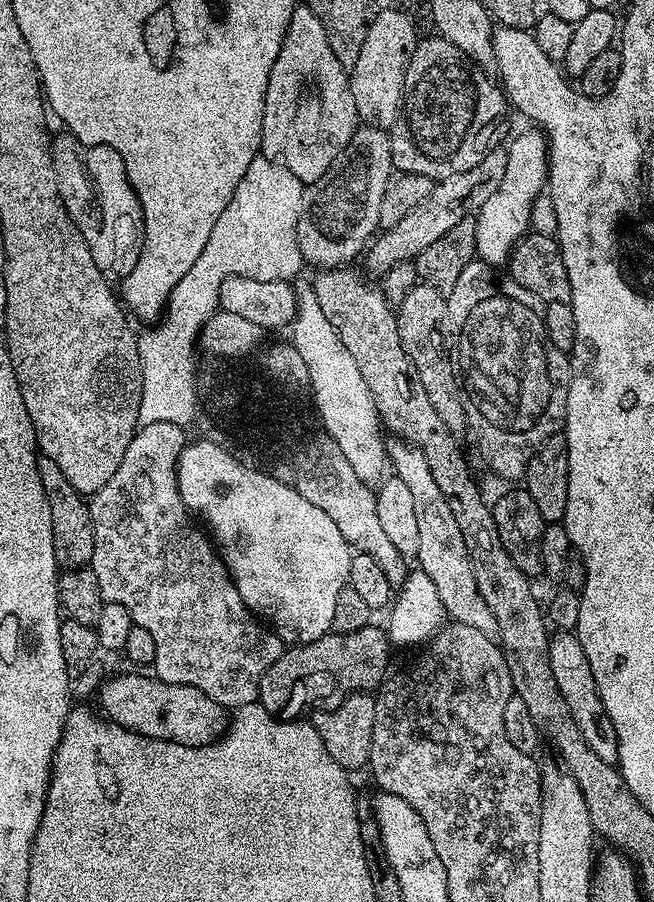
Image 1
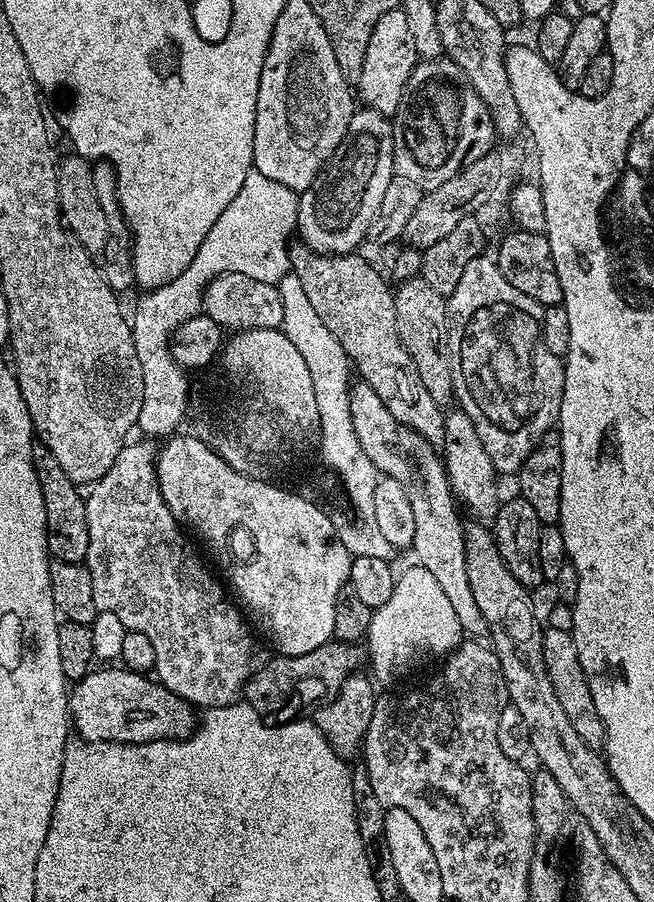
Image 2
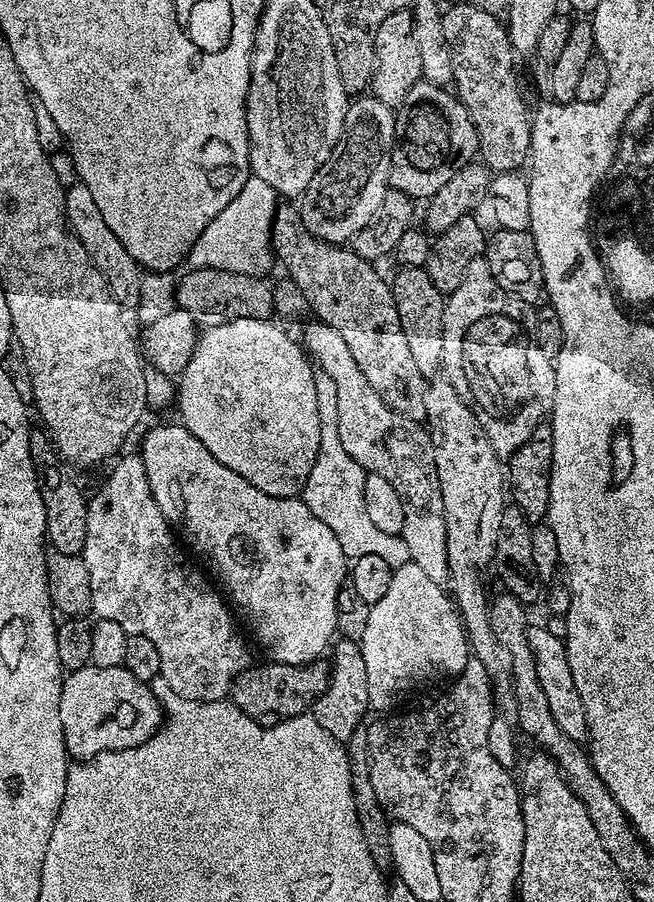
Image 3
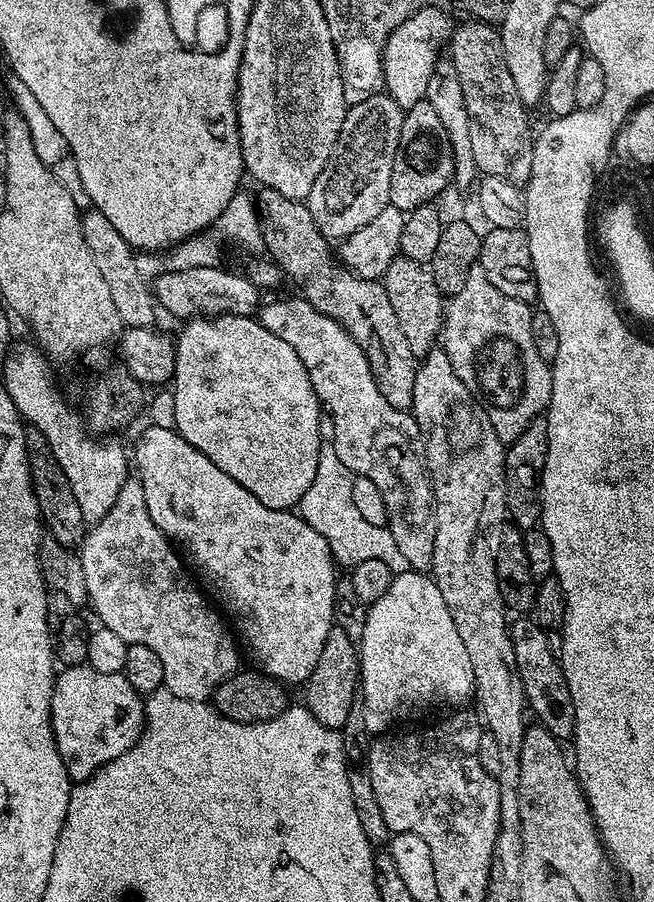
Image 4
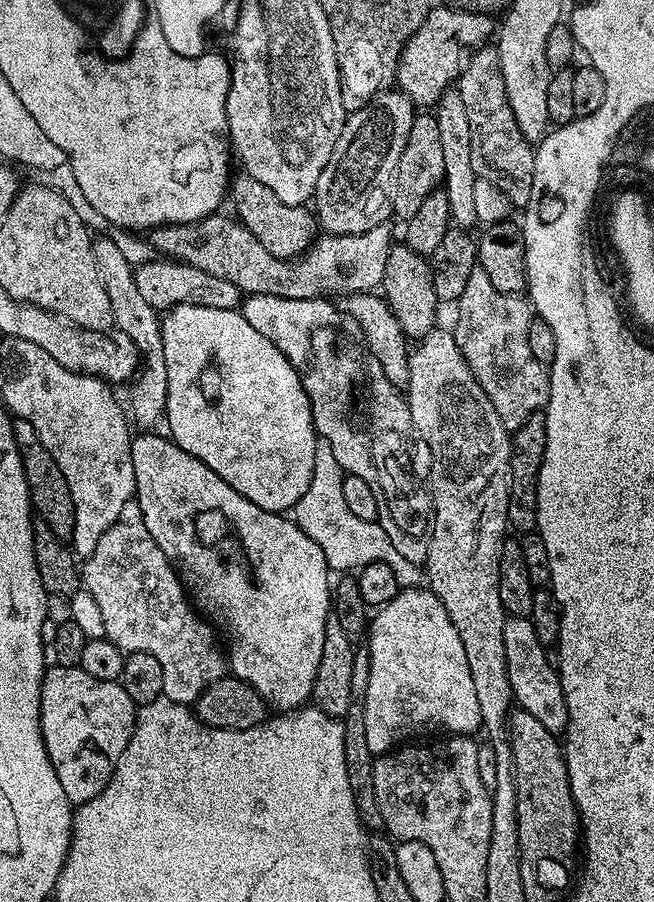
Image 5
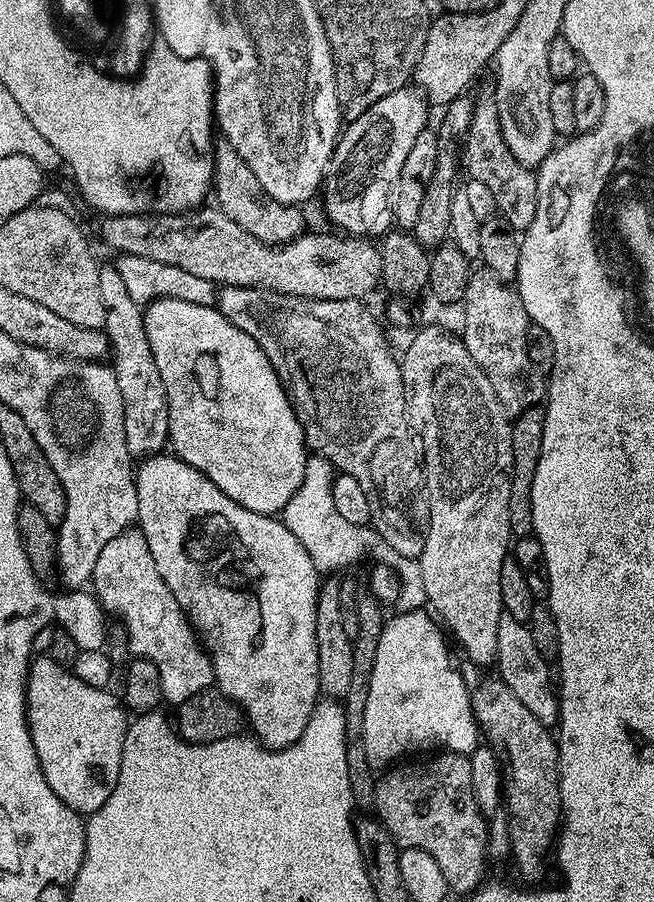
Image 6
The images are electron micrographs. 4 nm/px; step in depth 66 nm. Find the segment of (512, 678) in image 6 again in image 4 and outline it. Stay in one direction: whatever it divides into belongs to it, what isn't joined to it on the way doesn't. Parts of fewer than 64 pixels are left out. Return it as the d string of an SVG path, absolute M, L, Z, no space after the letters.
M516 618L511 621L508 636L514 646L514 658L516 659L516 673L522 678L522 690L527 707L537 716L539 727L545 728L551 736L555 736L561 742L571 741L576 734L576 719L574 718L574 702L570 698L570 686L566 686L564 671L560 665L554 644L548 641L549 633L541 628L532 618Z

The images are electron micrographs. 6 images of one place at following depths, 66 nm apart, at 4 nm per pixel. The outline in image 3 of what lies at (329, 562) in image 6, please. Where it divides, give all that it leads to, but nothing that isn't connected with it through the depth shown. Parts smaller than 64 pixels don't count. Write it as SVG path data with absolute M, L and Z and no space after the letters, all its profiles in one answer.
M323 374L316 377L316 393L318 394L318 418L320 419L320 445L318 458L310 470L310 478L304 483L302 499L309 508L330 530L334 530L334 538L338 538L338 546L342 546L345 557L357 560L369 551L370 544L364 540L352 540L356 536L356 520L366 521L366 502L364 501L365 471L350 454L346 454L342 446L342 438L338 436L338 390L334 390L334 382Z

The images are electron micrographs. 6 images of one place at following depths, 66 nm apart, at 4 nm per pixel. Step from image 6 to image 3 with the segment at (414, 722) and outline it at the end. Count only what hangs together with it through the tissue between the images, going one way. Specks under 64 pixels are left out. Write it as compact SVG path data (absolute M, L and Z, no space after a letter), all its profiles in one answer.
M404 562L401 568L399 565L393 571L386 595L370 605L366 630L358 643L362 650L362 662L366 662L368 707L376 714L387 713L396 696L410 691L415 684L424 684L435 676L459 676L470 659L468 635L464 633L464 624L445 585L434 582L434 578L430 578L417 564L411 562Z

